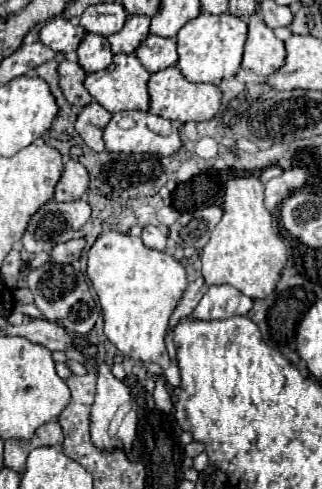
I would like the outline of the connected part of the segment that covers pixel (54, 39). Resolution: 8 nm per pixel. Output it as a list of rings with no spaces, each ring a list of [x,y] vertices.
[[[53,18],[41,28],[41,42],[49,48],[53,48],[59,54],[75,52],[85,36],[85,28],[73,24],[67,18]]]

